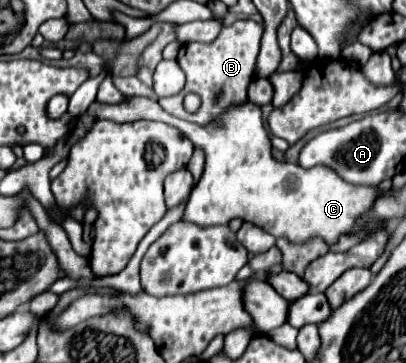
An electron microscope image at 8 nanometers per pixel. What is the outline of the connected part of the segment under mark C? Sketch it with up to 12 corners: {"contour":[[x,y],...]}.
{"contour":[[96,101],[96,119],[164,121],[206,153],[184,221],[254,223],[336,243],[384,191],[276,161],[262,111],[212,123],[158,101]]}

